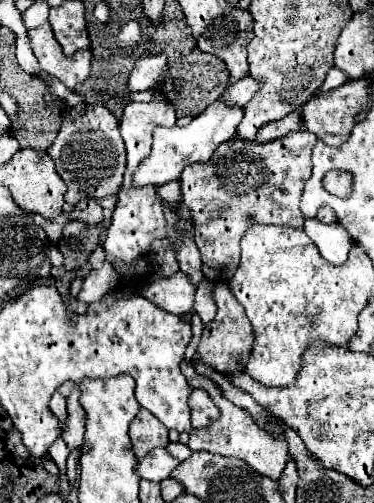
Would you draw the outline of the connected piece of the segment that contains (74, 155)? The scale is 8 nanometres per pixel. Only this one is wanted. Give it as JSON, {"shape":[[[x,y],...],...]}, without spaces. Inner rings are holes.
{"shape":[[[81,104],[69,108],[63,116],[61,130],[47,154],[55,162],[57,174],[69,188],[65,202],[77,204],[83,198],[91,198],[105,210],[115,208],[117,192],[125,172],[125,148],[119,134],[119,122],[105,106]]]}

